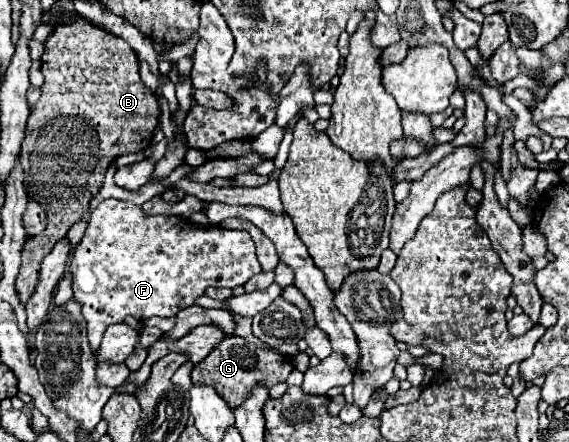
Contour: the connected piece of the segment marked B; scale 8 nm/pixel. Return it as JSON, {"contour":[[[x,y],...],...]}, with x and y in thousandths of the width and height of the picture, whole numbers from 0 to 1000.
{"contour":[[[142,43],[135,52],[93,66],[90,84],[79,97],[72,143],[79,188],[72,197],[72,224],[51,260],[33,360],[47,405],[51,446],[83,477],[83,518],[76,523],[76,532],[51,536],[40,559],[40,595],[30,631],[30,658],[40,690],[51,681],[65,649],[76,581],[90,568],[93,550],[118,532],[125,509],[139,500],[142,486],[153,477],[156,455],[174,437],[188,378],[209,351],[255,342],[265,328],[269,296],[279,283],[276,215],[251,192],[244,174],[244,133],[220,88]]]}

